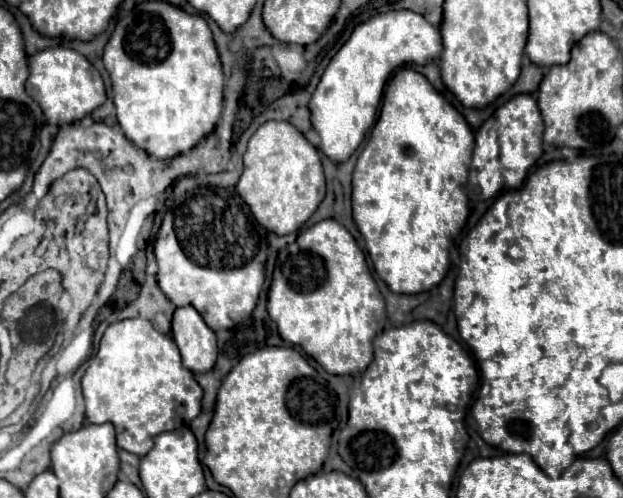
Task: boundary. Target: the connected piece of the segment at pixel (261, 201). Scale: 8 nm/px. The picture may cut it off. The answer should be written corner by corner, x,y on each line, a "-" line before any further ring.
264,122
250,138
248,150
244,154
244,172
236,184
236,192
246,200
250,206
250,212
254,212
254,218
269,233
284,236
296,232
318,208
326,194
324,186
324,172
318,150
304,138
300,130
296,130
290,122

